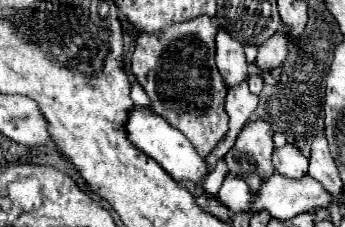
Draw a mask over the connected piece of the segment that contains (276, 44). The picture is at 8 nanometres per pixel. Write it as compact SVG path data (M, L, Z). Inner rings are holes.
M284 30L276 32L270 40L266 40L260 46L260 56L256 56L256 66L262 72L270 72L278 66L282 66L282 62L286 60L288 54L288 40L284 40Z

